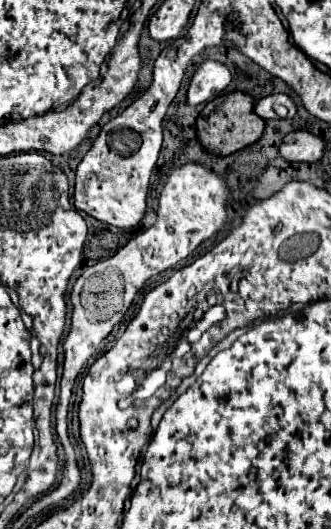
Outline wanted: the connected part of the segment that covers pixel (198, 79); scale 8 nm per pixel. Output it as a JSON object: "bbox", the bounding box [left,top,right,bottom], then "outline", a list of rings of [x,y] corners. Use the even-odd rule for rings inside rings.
{"bbox":[186,60,232,104],"outline":[[[206,60],[194,72],[186,98],[188,98],[190,104],[208,102],[214,96],[218,96],[230,84],[230,80],[232,80],[230,70],[222,62]]]}

